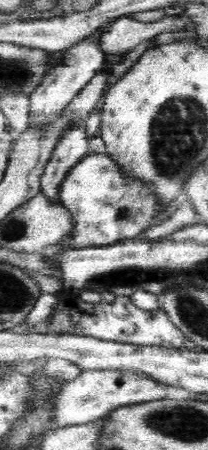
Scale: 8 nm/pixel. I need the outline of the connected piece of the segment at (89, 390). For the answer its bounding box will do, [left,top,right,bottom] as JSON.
[49,369,166,431]

